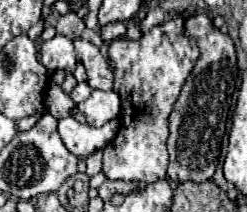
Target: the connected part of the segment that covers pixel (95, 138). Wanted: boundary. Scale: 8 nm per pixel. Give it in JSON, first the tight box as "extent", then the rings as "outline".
{"extent":[58,117,120,159],"outline":[[[64,117],[58,121],[58,131],[60,131],[64,145],[80,159],[86,159],[98,147],[106,147],[108,141],[112,141],[112,137],[116,135],[118,127],[120,127],[118,119],[112,119],[100,129],[82,125],[74,117]]]}

